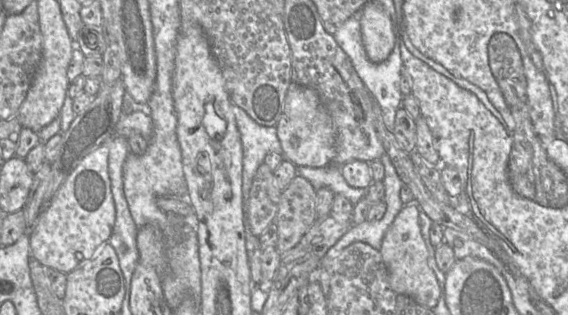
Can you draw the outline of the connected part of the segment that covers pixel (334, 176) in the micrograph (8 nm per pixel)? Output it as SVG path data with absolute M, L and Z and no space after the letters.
M334 164L324 167L297 167L298 174L308 180L318 190L327 187L334 194L341 194L348 198L355 206L366 194L367 188L355 188L350 186L341 173L341 166Z

